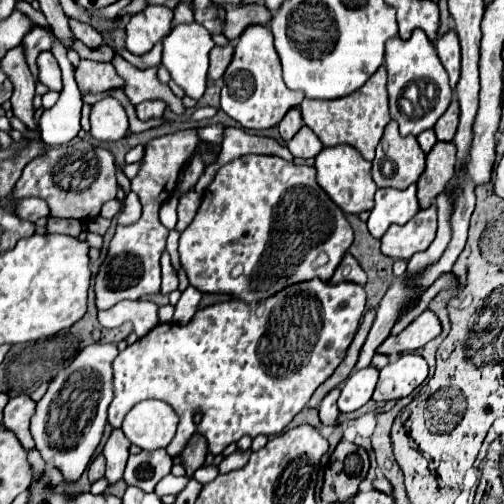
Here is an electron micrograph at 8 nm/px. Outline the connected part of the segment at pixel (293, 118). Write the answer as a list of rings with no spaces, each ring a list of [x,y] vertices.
[[[293,108],[293,110],[289,110],[289,114],[285,114],[285,118],[279,122],[279,132],[281,132],[283,140],[291,140],[301,126],[303,126],[301,112],[299,112],[299,108]]]

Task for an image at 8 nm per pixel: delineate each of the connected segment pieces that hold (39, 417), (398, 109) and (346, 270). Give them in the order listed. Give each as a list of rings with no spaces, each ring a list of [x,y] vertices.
[[[91,344],[51,382],[47,394],[37,402],[35,416],[31,418],[31,434],[45,462],[51,462],[63,472],[65,480],[79,480],[83,470],[93,458],[101,440],[107,408],[113,400],[111,364],[117,356],[117,344]]]
[[[413,30],[409,40],[399,36],[389,38],[385,46],[385,68],[389,72],[387,90],[389,90],[389,112],[393,120],[405,116],[405,110],[415,110],[415,136],[427,128],[433,128],[435,122],[447,110],[453,90],[449,86],[449,76],[437,58],[435,44],[427,38],[423,30]]]
[[[345,254],[341,264],[337,266],[335,274],[331,276],[331,284],[337,284],[337,282],[343,282],[343,280],[349,280],[349,282],[357,282],[357,284],[365,284],[367,276],[363,272],[363,268],[359,266],[359,262],[351,256],[351,254]]]

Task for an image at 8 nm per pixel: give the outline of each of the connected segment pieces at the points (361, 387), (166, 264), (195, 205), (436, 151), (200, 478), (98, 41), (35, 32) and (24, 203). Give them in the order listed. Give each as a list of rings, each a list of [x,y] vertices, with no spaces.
[[[367,366],[363,370],[353,372],[347,382],[343,384],[341,396],[337,400],[337,406],[341,412],[355,412],[359,410],[363,404],[367,404],[371,400],[371,394],[375,390],[379,378],[379,370],[375,366]]]
[[[164,250],[161,256],[160,265],[162,274],[160,292],[163,292],[163,294],[169,294],[169,292],[177,290],[177,286],[179,286],[179,278],[177,278],[177,270],[173,268],[170,256],[166,250]]]
[[[191,190],[189,194],[185,194],[181,200],[179,200],[179,208],[177,208],[177,230],[183,232],[191,220],[195,218],[197,210],[199,210],[199,204],[201,204],[201,194],[197,194],[195,190]]]
[[[437,142],[427,154],[427,166],[417,180],[417,198],[421,208],[433,204],[435,196],[445,190],[449,178],[455,174],[455,146],[453,142]]]
[[[201,466],[199,470],[195,470],[195,474],[193,474],[193,478],[197,480],[197,482],[201,482],[201,484],[207,484],[207,482],[211,482],[215,476],[219,476],[219,468],[217,466]]]
[[[69,18],[69,26],[71,26],[73,36],[79,38],[85,46],[89,46],[89,48],[99,48],[99,46],[103,44],[101,34],[99,34],[93,26],[89,26],[89,24],[85,24],[85,22],[79,22],[79,20],[75,20],[75,18]]]
[[[35,24],[27,32],[27,36],[23,38],[25,54],[27,54],[27,64],[29,64],[29,68],[31,68],[31,73],[36,82],[38,81],[37,54],[43,52],[43,50],[49,50],[53,46],[53,42],[61,42],[61,40],[55,38],[55,34],[51,32],[51,28],[43,28],[39,24]]]
[[[25,198],[25,200],[19,200],[17,204],[17,216],[29,222],[35,222],[37,218],[49,216],[49,206],[41,198]]]

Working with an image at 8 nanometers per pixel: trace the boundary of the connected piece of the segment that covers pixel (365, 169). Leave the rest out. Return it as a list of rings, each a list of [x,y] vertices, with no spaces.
[[[333,146],[323,148],[315,156],[315,168],[317,168],[317,184],[329,194],[329,198],[343,210],[351,214],[359,214],[363,210],[373,208],[373,194],[377,190],[373,178],[371,178],[371,162],[361,158],[353,146]]]

